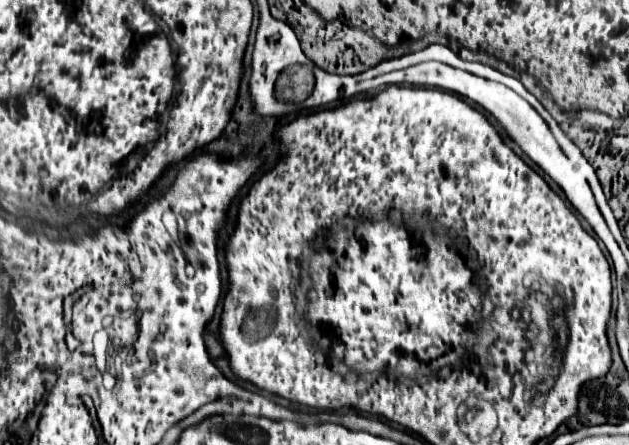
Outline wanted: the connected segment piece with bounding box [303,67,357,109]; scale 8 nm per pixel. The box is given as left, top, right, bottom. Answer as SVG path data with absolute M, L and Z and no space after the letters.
M315 67L315 87L307 101L303 101L303 109L321 107L333 103L343 97L353 97L355 93L355 79L347 75L331 75Z

